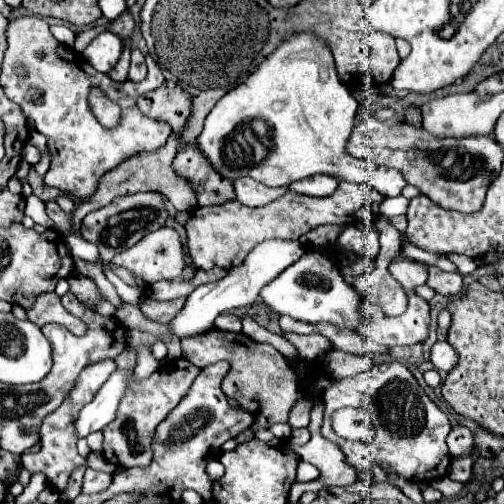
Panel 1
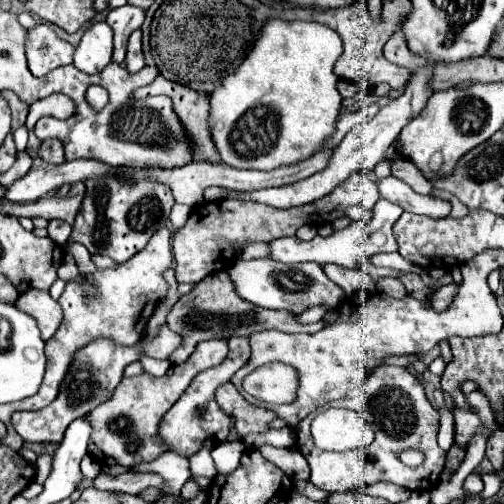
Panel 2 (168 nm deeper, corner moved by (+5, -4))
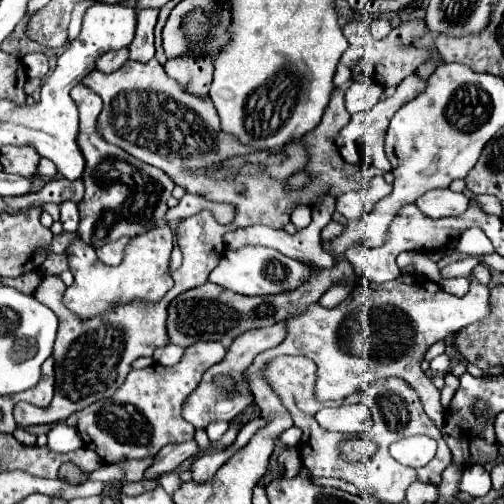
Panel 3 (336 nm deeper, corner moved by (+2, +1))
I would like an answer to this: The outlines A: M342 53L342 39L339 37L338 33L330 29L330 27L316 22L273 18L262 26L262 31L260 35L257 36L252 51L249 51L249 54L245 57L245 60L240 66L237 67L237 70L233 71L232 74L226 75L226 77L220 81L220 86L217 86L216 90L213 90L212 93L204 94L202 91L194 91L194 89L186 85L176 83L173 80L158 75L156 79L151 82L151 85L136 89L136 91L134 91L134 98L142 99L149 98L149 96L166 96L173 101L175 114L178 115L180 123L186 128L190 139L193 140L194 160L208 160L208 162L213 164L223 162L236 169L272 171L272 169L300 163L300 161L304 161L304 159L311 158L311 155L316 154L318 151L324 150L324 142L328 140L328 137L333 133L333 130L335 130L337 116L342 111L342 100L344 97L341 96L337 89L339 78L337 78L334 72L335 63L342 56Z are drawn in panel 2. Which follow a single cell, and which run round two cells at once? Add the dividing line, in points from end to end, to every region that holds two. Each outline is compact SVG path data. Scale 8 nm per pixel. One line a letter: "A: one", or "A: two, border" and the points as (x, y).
A: two, border (210, 94), (210, 139), (222, 161)

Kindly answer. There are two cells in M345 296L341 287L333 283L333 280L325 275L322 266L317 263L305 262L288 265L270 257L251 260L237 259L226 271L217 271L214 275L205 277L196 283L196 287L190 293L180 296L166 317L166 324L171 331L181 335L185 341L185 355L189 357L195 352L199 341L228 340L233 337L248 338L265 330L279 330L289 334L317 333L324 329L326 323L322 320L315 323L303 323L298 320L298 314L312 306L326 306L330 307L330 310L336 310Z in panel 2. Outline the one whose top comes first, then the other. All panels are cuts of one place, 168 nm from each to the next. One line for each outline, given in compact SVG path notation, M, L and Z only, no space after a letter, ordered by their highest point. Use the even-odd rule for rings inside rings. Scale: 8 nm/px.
M256 258L251 260L237 259L226 270L230 283L233 284L235 293L264 309L284 310L292 314L300 314L312 306L326 306L336 310L344 299L345 292L333 280L325 275L322 266L314 262L297 263L288 265L274 259Z
M217 271L214 275L209 275L196 283L196 287L190 293L180 296L172 308L166 317L166 324L171 331L181 335L185 341L185 355L187 357L195 352L199 341L228 340L233 337L248 338L265 330L279 330L289 334L313 334L326 326L322 320L315 323L303 323L298 320L298 314L284 310L264 309L241 299L235 293L226 271Z

